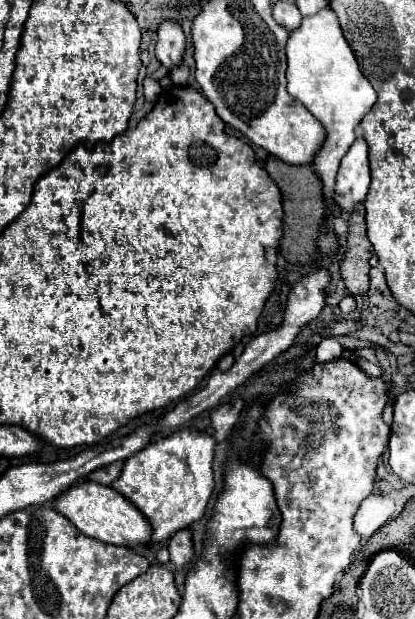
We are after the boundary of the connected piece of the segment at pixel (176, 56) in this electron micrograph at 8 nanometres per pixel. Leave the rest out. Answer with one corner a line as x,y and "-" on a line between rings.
164,21
158,29
158,43
156,43
156,59
166,67
174,69
184,63
184,33
180,23

